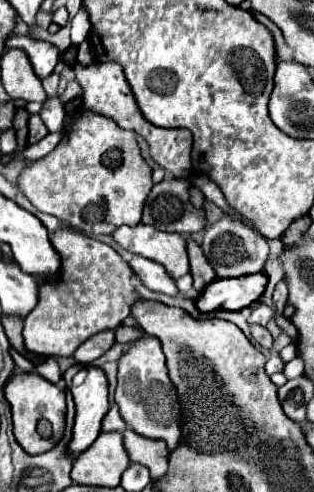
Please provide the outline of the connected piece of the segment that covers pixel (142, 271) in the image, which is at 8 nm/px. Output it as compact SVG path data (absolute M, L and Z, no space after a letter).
M132 256L128 264L150 290L164 292L168 296L178 296L176 280L170 280L170 276L166 276L166 268L162 268L158 262L152 262L142 256Z

